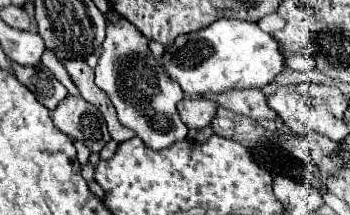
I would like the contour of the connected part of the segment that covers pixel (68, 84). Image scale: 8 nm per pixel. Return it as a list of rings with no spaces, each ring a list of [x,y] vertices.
[[[46,49],[46,53],[44,53],[44,59],[42,59],[42,65],[46,65],[62,83],[64,83],[64,87],[68,89],[68,93],[70,95],[80,95],[78,93],[78,87],[72,83],[72,79],[70,79],[70,75],[66,73],[66,67],[56,59],[56,55],[50,51],[50,49]]]

